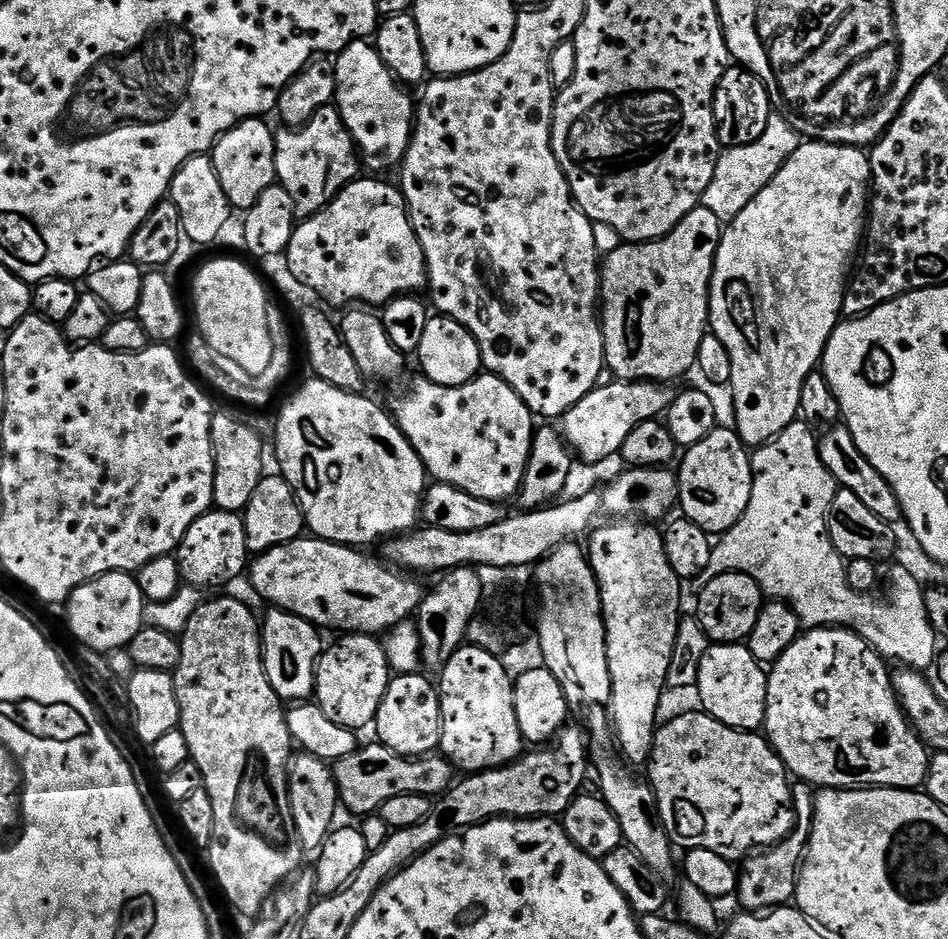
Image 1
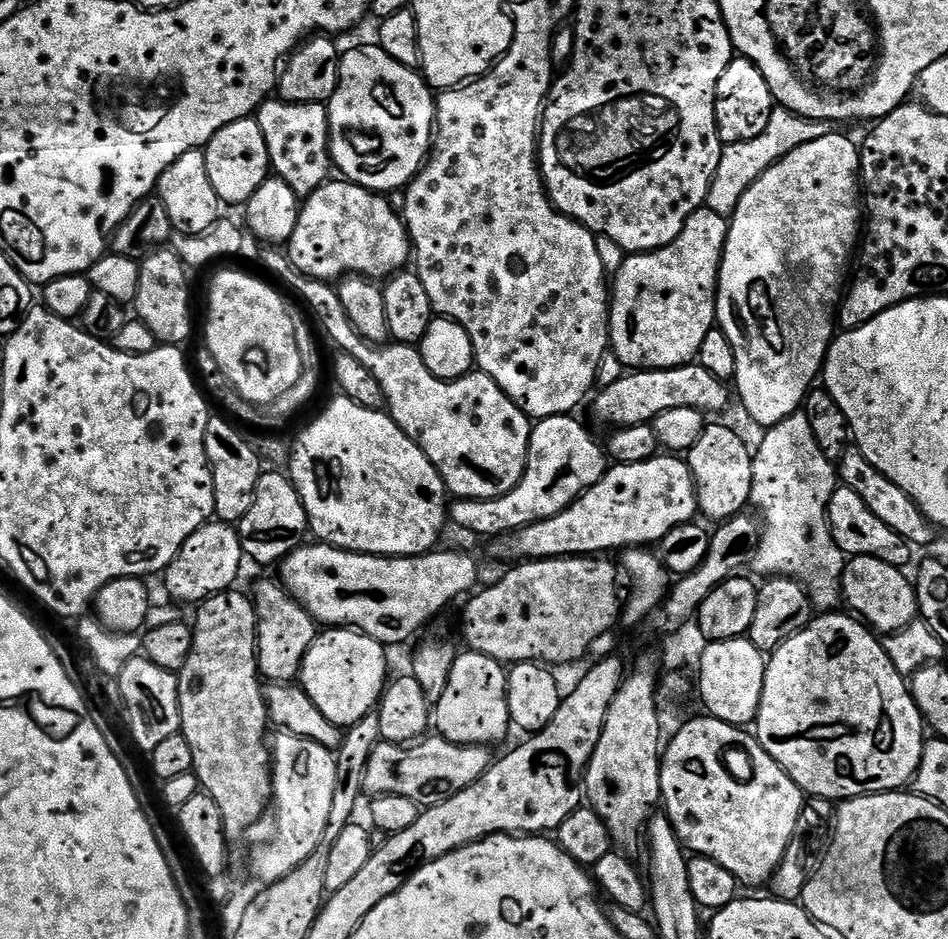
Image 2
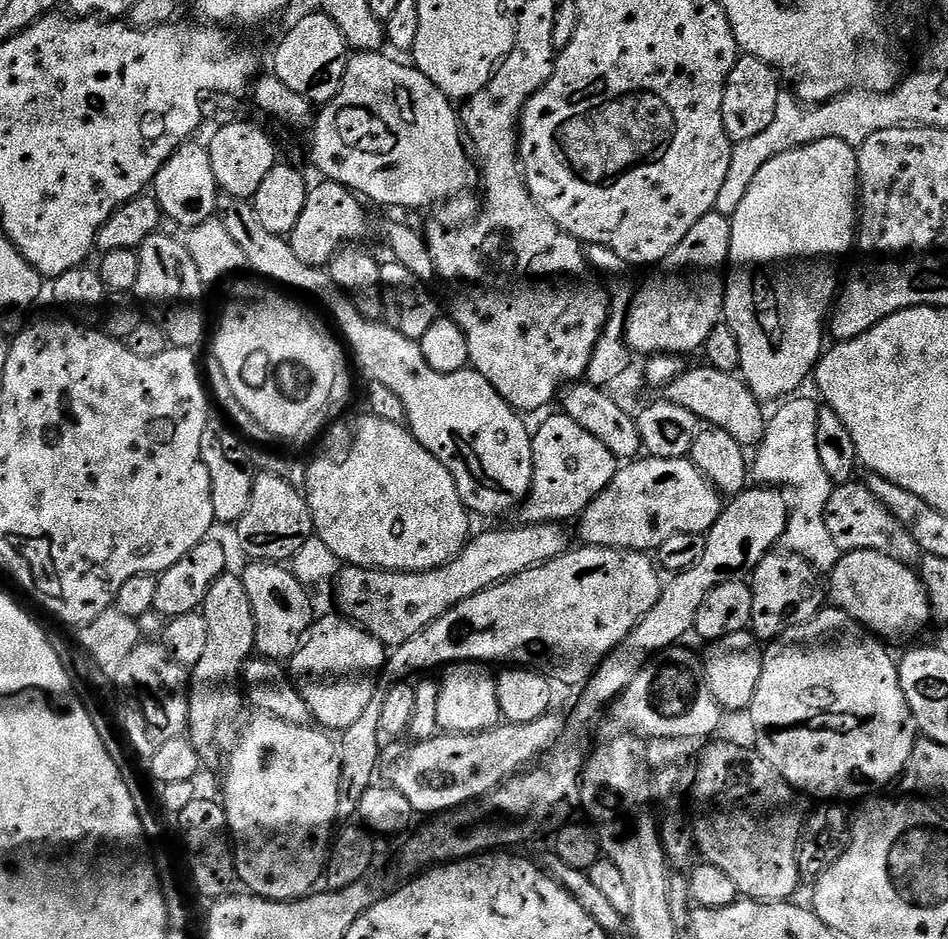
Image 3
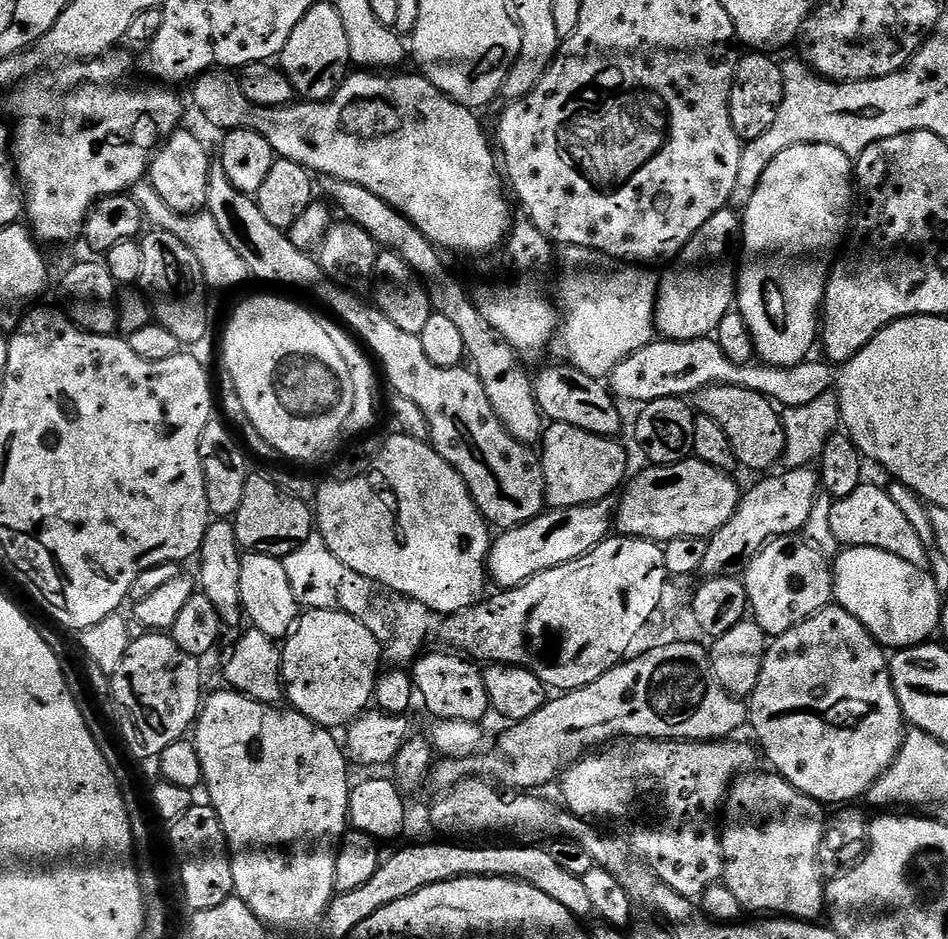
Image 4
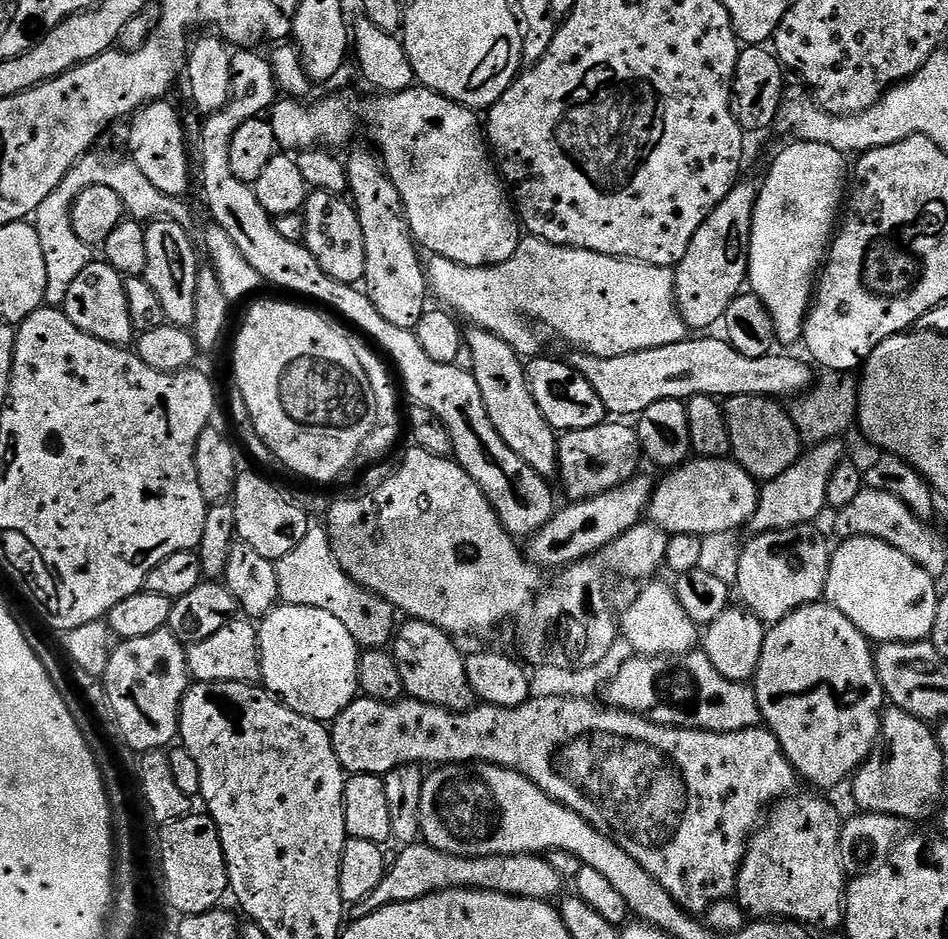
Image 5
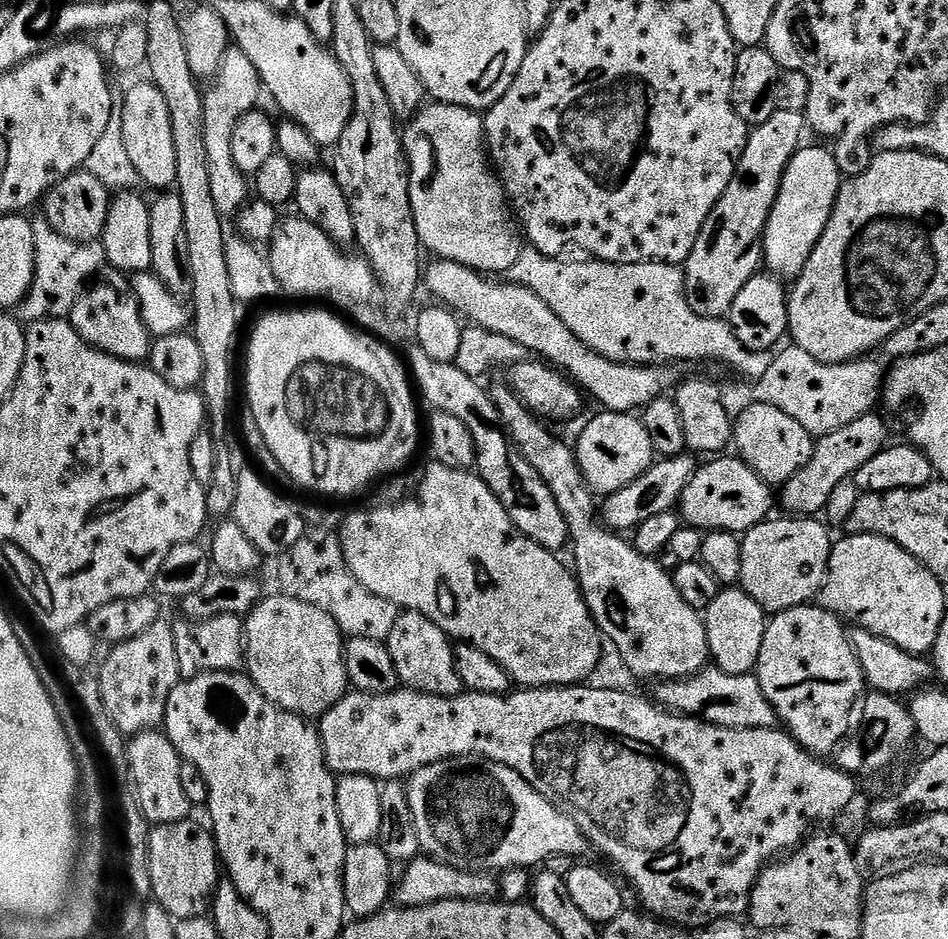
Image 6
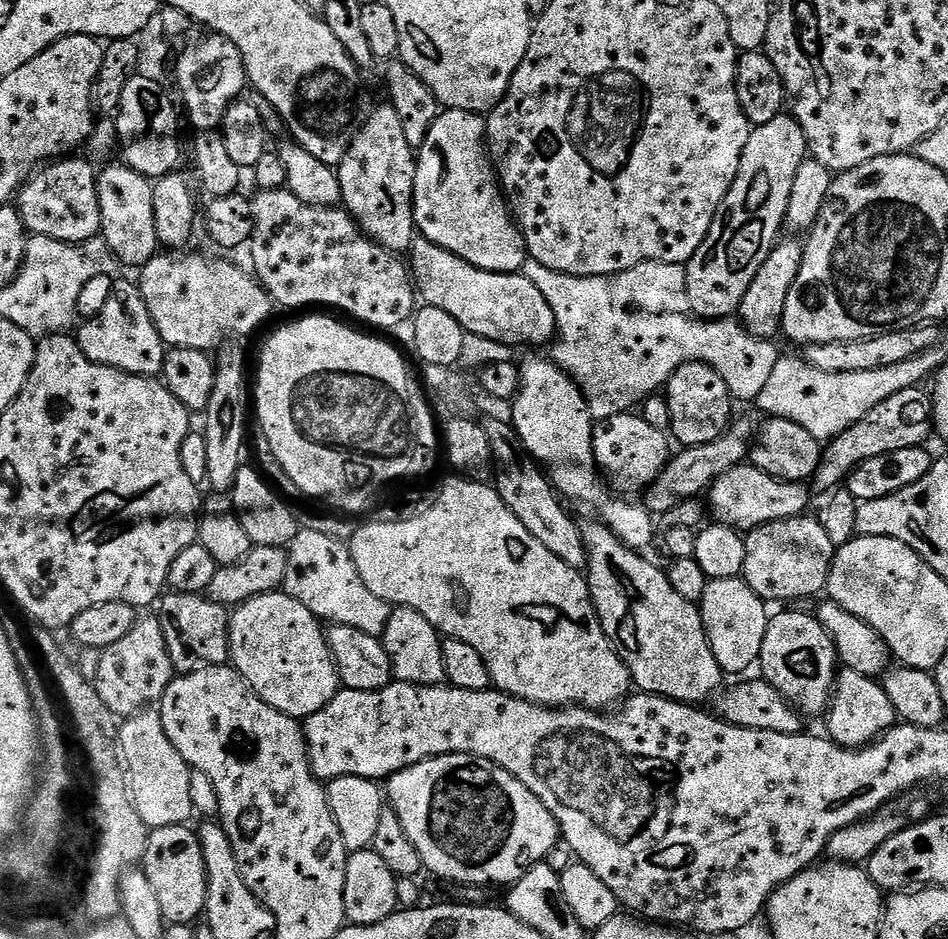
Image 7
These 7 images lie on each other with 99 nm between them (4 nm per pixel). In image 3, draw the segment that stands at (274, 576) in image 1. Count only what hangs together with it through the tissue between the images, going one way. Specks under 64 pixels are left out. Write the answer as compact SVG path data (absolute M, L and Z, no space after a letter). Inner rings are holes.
M563 523L559 524L524 524L520 528L492 528L489 532L480 532L471 537L460 555L455 556L448 564L434 570L425 572L387 572L381 568L353 568L351 566L341 567L335 577L336 584L336 604L341 613L347 619L360 625L364 631L371 634L375 640L389 649L397 648L406 638L414 638L418 630L430 626L434 618L442 618L446 610L458 606L466 598L486 590L490 586L509 580L511 576L522 574L539 564L545 564L548 560L553 560L563 556L569 551L568 532Z

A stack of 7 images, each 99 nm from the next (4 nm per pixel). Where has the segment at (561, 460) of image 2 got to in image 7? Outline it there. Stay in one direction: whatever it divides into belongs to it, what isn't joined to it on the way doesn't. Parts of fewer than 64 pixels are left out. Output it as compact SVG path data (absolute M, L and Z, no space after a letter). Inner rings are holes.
M623 412L621 416L611 416L599 421L593 427L592 441L596 467L613 489L621 488L624 491L621 493L624 494L647 490L658 478L658 474L662 474L670 459L670 440L665 429L650 426L650 422L646 422L643 415L632 412Z

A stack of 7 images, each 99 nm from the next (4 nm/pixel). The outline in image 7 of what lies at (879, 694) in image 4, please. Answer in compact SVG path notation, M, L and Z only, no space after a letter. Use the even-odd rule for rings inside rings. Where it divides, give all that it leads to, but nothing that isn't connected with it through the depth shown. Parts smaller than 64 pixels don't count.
M780 612L771 617L766 630L766 638L762 638L762 650L758 661L759 675L778 690L805 717L823 717L828 711L832 699L832 690L836 686L838 657L836 647L830 634L818 623L815 615L804 612Z

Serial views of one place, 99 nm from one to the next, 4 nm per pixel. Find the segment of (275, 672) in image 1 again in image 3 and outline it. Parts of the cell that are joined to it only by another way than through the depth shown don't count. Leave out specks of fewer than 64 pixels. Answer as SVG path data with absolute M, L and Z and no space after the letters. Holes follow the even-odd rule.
M252 562L247 566L249 568L242 572L242 579L246 595L250 598L250 606L254 610L255 651L266 660L291 661L314 623L309 589L292 573L291 567L283 563Z

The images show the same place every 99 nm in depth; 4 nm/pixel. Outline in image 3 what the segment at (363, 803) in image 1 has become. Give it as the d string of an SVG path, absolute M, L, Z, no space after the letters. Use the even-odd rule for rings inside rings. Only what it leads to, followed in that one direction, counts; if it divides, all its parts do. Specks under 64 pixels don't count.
M549 714L525 724L501 722L495 728L487 728L485 732L438 734L429 740L415 742L408 738L396 738L381 747L378 776L388 787L398 790L398 794L405 796L413 813L447 814L471 805L468 804L471 800L476 800L487 792L488 795L495 793L509 777L517 775L537 758L543 757L544 753L564 735L563 718Z

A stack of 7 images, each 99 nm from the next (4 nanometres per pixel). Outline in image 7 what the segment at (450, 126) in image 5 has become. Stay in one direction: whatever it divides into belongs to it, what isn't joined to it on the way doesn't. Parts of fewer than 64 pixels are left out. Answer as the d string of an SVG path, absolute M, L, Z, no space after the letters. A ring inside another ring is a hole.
M457 108L441 111L430 126L416 158L416 181L412 195L412 209L419 235L450 250L458 258L487 272L519 273L529 259L524 247L524 235L513 220L505 200L496 170L492 167L486 147L486 120L481 113Z

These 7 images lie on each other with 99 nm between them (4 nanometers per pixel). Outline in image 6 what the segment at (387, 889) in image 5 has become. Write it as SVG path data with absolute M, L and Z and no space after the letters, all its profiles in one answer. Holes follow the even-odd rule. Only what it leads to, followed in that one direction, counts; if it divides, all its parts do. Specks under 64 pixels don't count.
M421 854L415 860L409 860L401 872L404 873L401 876L399 873L394 884L394 900L402 908L417 908L430 906L434 902L454 902L455 900L485 902L501 900L505 904L518 904L529 899L533 882L533 877L526 868L510 868L507 872L495 876L486 872L458 870L427 854Z

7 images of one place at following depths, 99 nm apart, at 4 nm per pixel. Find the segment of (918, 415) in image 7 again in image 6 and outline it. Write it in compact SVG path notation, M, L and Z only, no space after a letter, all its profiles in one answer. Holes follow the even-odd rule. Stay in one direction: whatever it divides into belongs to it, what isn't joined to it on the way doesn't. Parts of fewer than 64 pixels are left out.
M876 415L858 418L858 422L850 422L850 426L842 426L842 430L834 430L834 434L826 434L815 441L816 452L810 463L802 466L802 470L798 470L798 474L779 489L778 504L788 511L785 513L796 518L819 517L827 509L834 489L842 481L853 479L860 468L885 449L890 440L888 424Z

